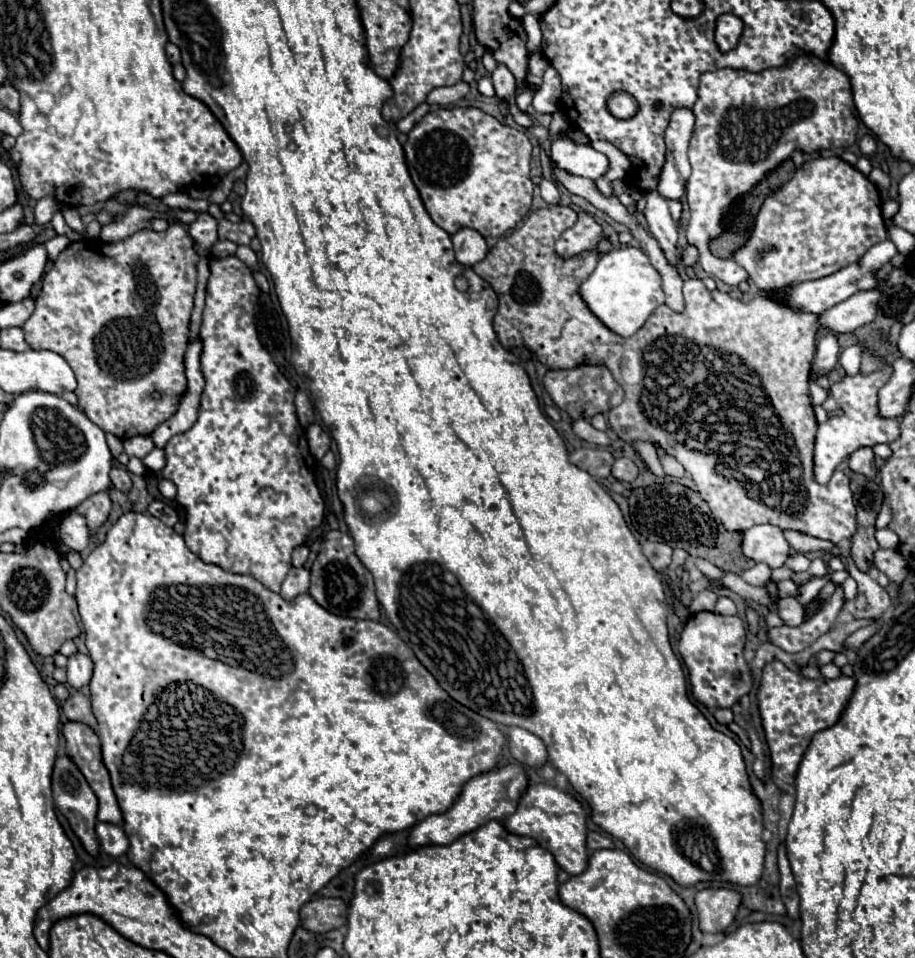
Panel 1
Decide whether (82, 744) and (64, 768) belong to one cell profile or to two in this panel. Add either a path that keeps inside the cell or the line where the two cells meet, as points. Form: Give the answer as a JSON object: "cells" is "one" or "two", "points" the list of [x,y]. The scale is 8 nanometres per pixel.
{"cells":"two","points":[[65,755],[75,763],[75,766],[77,766],[85,780],[89,783],[91,790],[97,795],[98,821]]}

